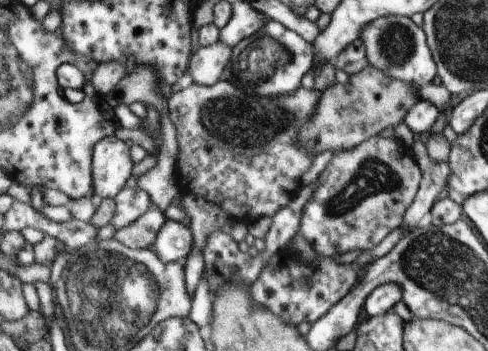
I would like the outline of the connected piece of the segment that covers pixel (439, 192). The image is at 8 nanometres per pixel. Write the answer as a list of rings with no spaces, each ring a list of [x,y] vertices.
[[[413,141],[411,148],[414,150],[414,157],[417,157],[418,165],[423,173],[421,187],[412,204],[409,205],[403,220],[398,228],[408,231],[430,211],[432,204],[438,200],[446,191],[447,179],[449,176],[449,165],[447,162],[436,163],[430,159],[424,144]]]

